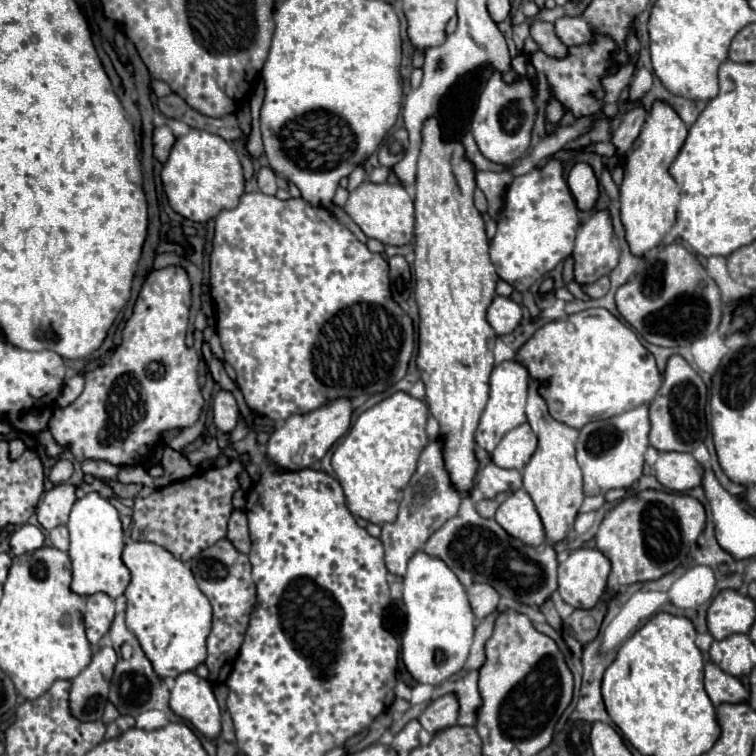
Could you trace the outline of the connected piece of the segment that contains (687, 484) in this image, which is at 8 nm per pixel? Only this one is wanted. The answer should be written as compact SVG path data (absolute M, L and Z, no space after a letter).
M660 452L654 470L656 480L674 492L686 492L694 486L700 486L702 480L702 466L694 460L692 454Z

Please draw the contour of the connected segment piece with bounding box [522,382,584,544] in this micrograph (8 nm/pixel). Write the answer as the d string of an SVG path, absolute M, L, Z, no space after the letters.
M532 382L528 390L528 404L526 404L526 416L528 422L538 436L538 448L530 462L522 470L524 478L524 490L530 494L534 500L534 506L542 518L544 524L544 534L546 534L546 544L556 544L562 542L568 532L574 528L574 518L580 512L582 500L584 500L584 490L582 490L582 472L574 456L574 444L578 438L578 430L556 422L546 408L546 402L538 396L538 384Z

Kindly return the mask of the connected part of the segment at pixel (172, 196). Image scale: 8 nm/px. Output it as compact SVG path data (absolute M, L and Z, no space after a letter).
M192 130L176 140L168 162L162 168L162 184L174 212L192 222L208 222L222 210L230 210L238 204L246 182L240 158L226 140L210 132Z

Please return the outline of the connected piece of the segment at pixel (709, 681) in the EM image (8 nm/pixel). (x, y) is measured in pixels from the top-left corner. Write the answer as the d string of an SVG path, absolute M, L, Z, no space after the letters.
M706 662L706 666L704 666L704 688L714 706L724 704L724 702L736 704L736 702L748 700L748 692L742 686L742 682L738 678L730 676L728 672L724 672L714 662Z

